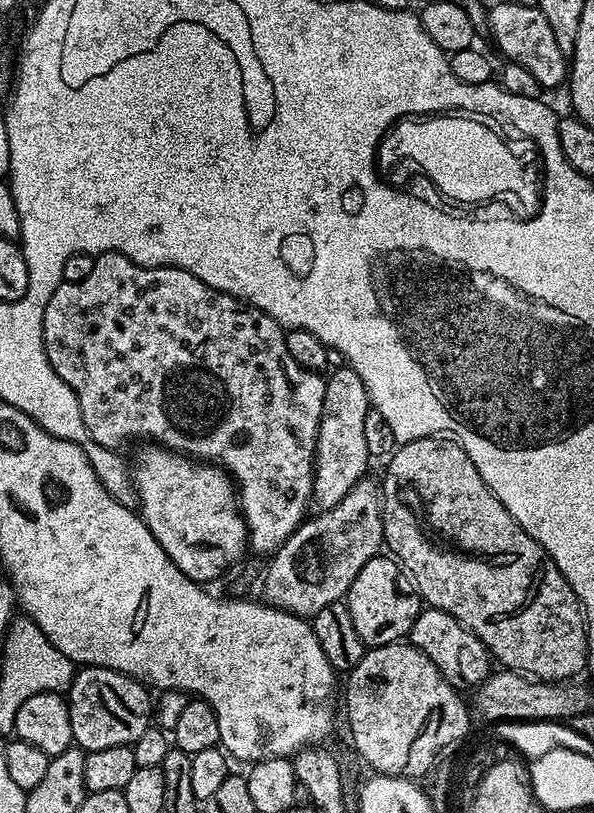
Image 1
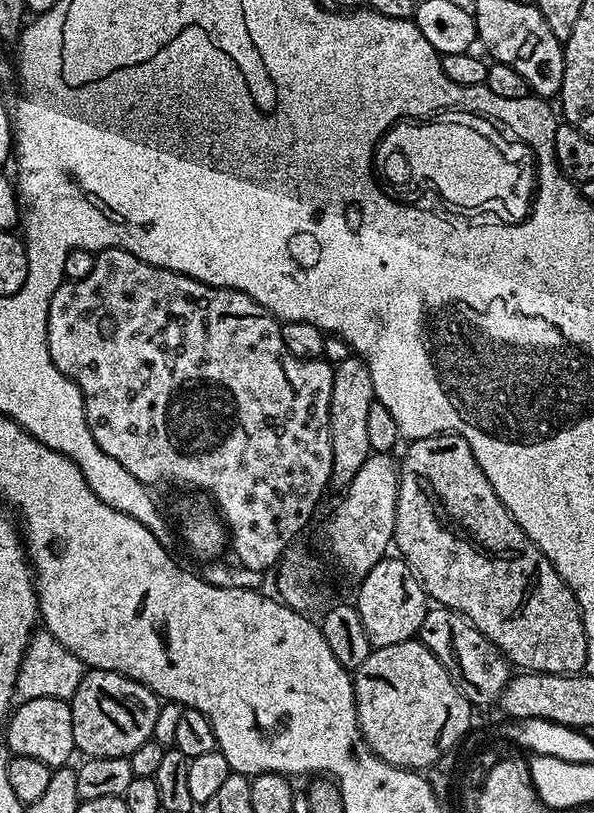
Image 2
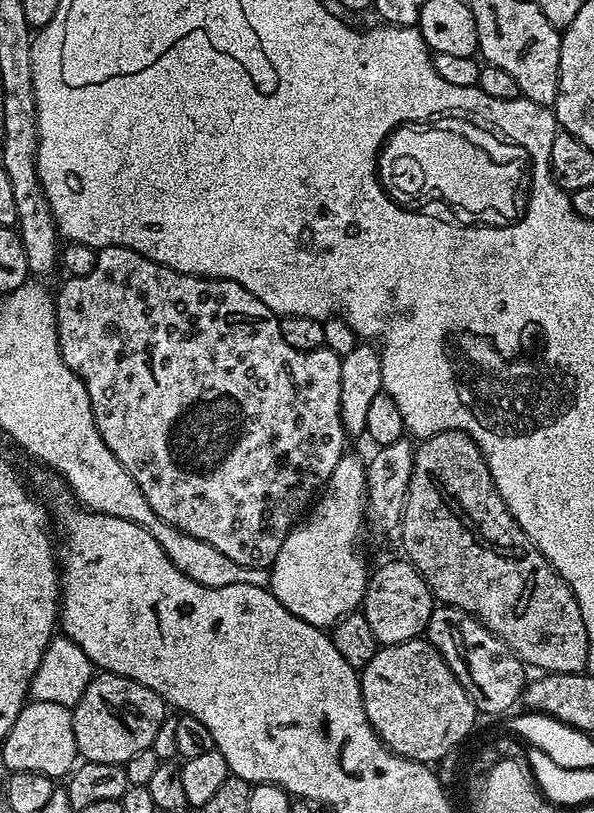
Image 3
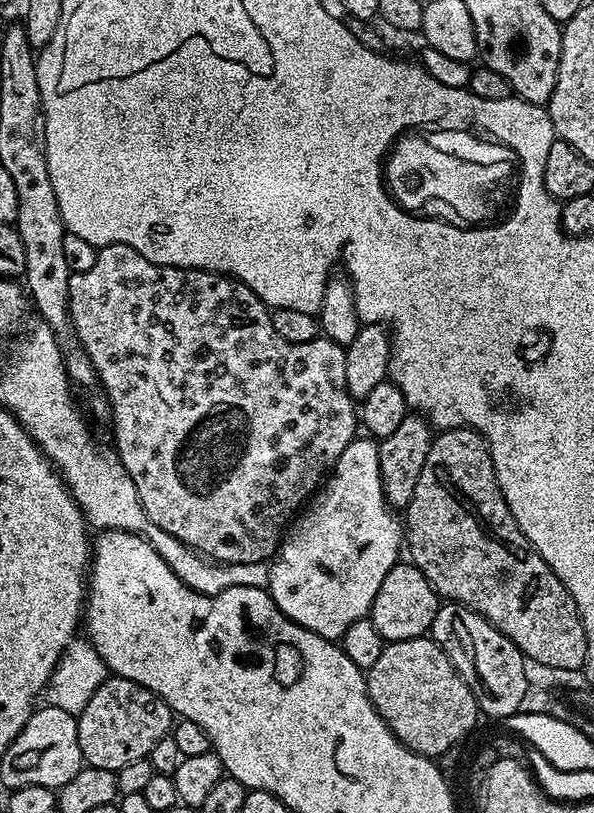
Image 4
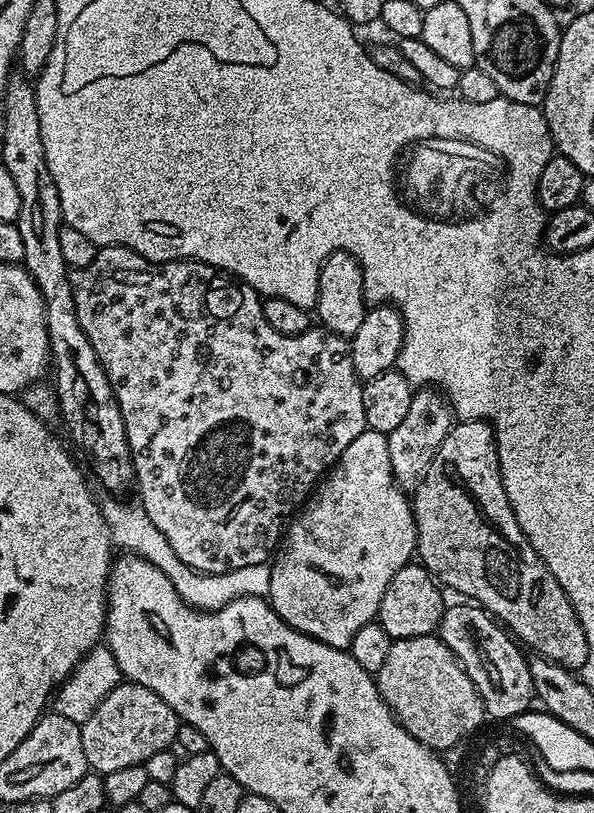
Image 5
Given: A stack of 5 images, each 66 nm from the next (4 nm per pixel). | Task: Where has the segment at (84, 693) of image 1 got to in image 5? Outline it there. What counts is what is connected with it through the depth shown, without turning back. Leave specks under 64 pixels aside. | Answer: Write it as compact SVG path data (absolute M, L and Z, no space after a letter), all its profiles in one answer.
M121 681L80 727L82 750L89 769L97 775L104 775L123 767L143 764L175 743L179 725L179 716L162 698L158 698L158 694L141 684Z

